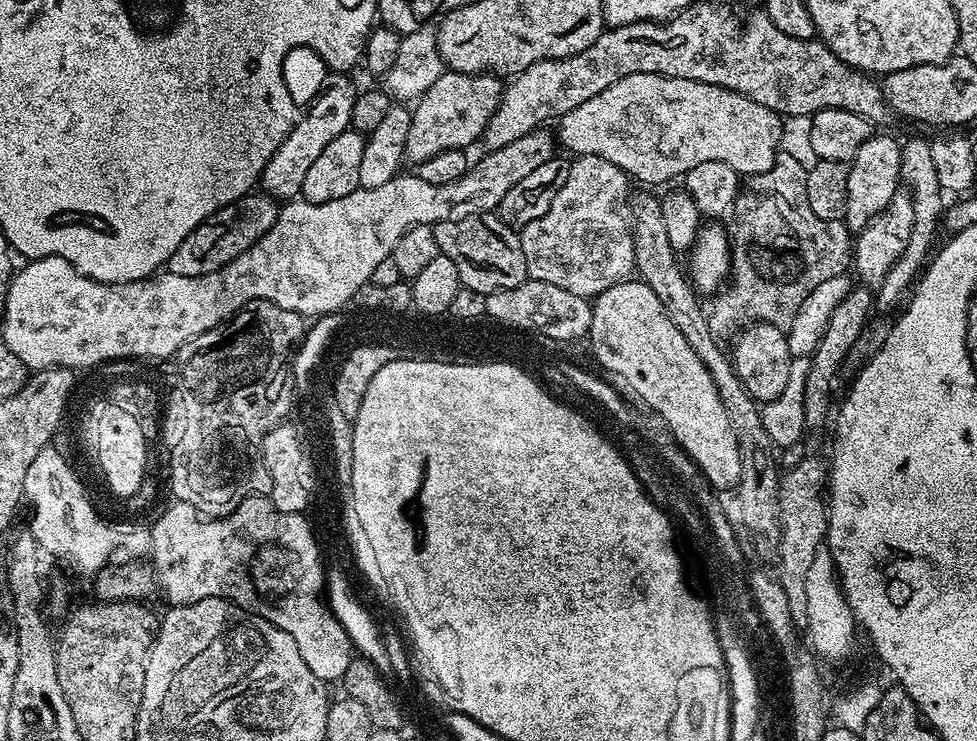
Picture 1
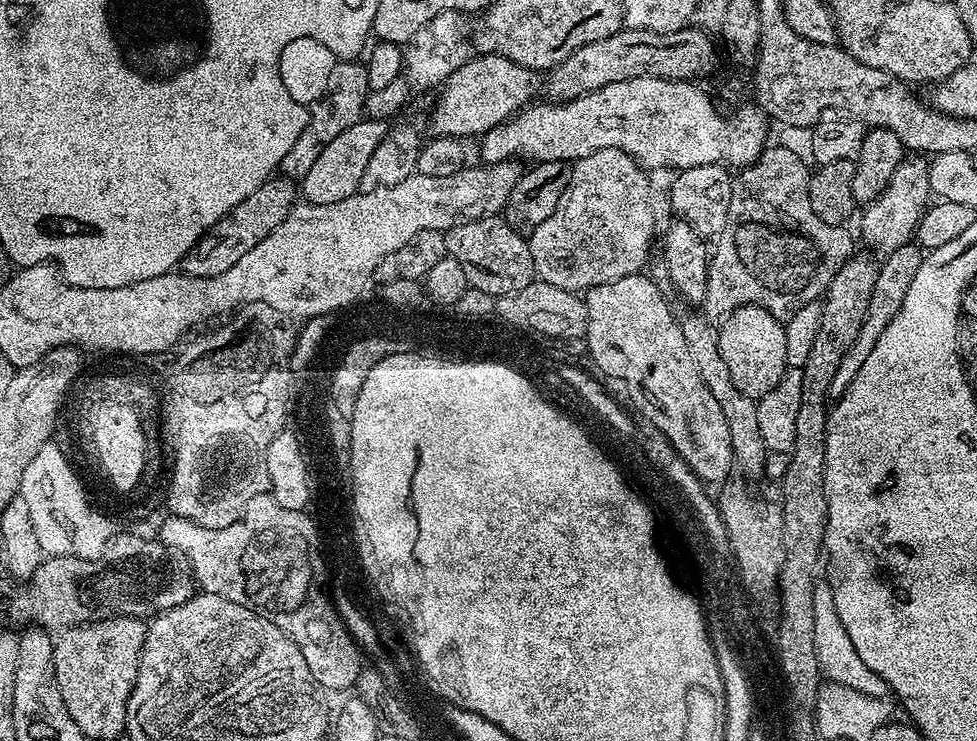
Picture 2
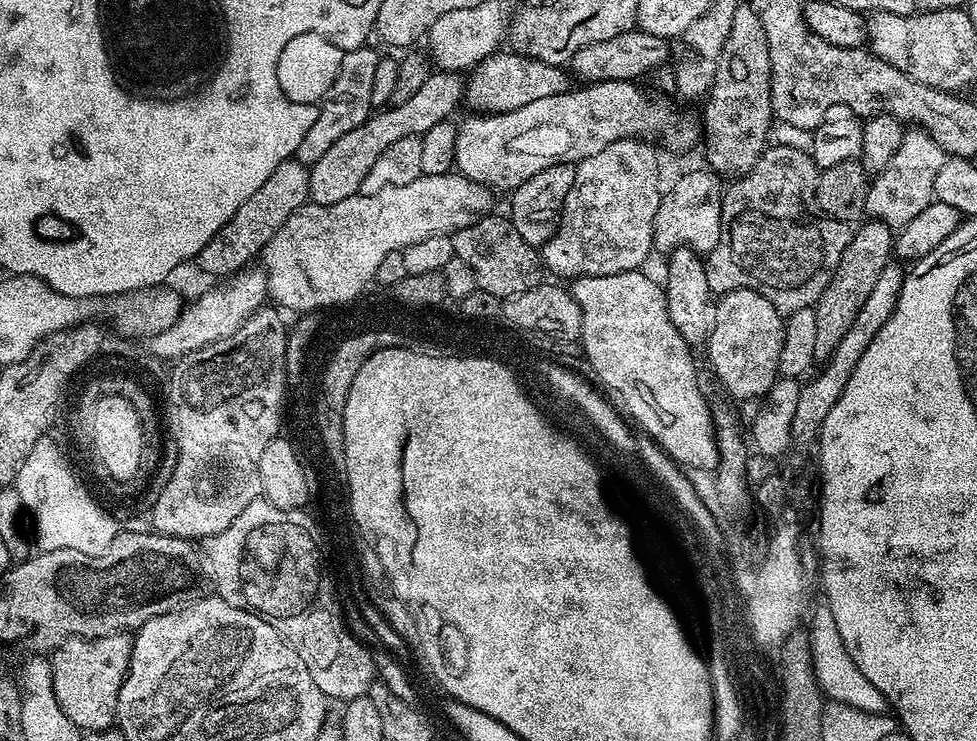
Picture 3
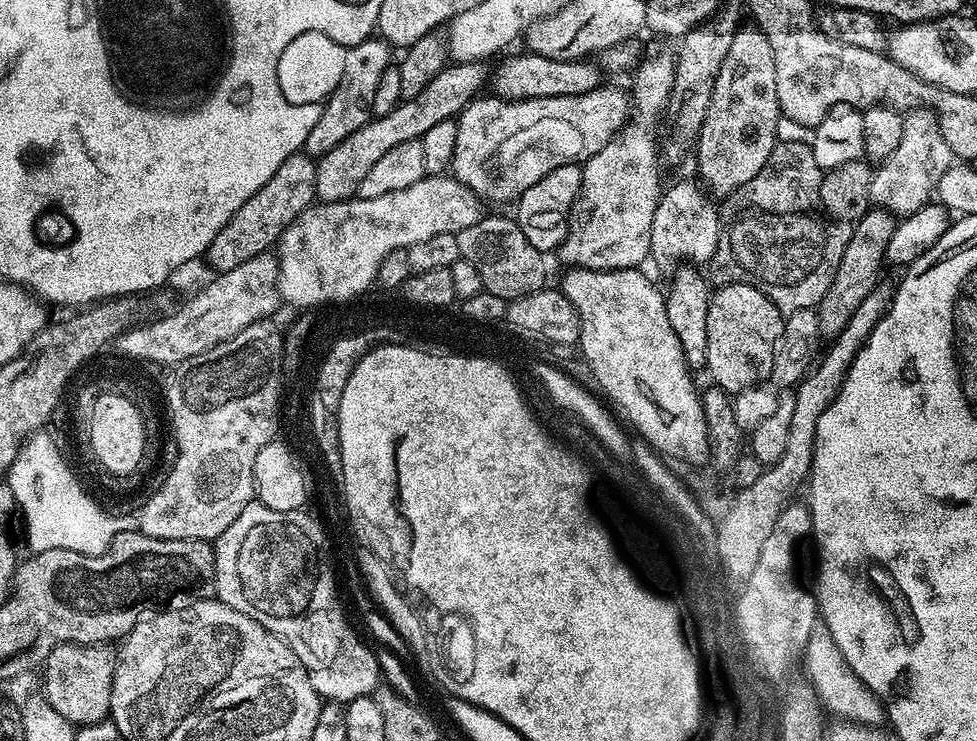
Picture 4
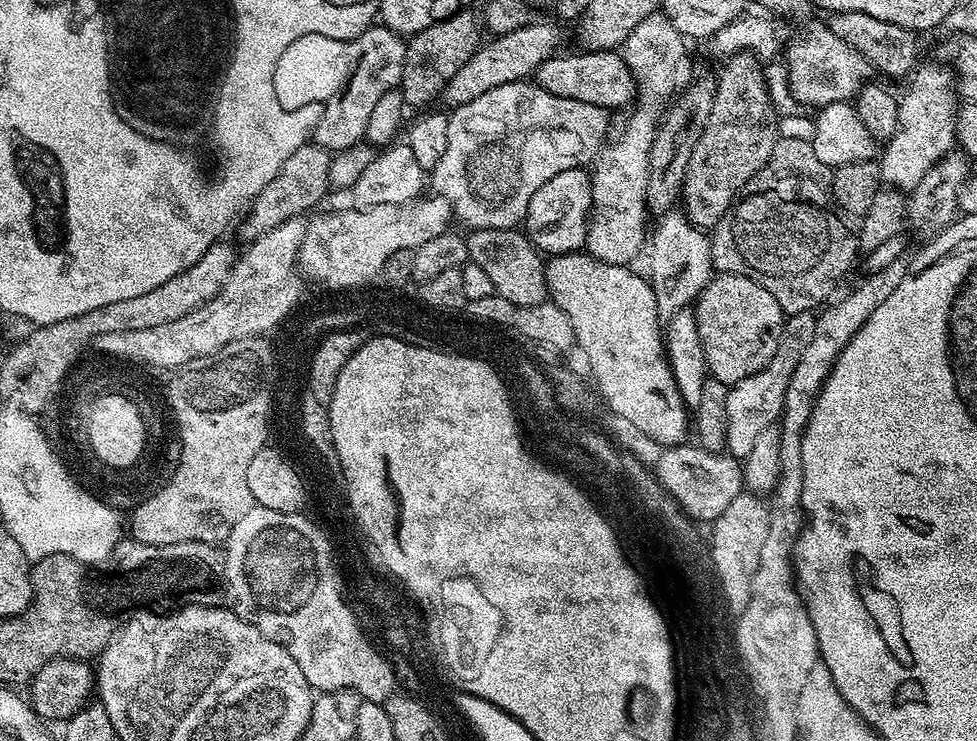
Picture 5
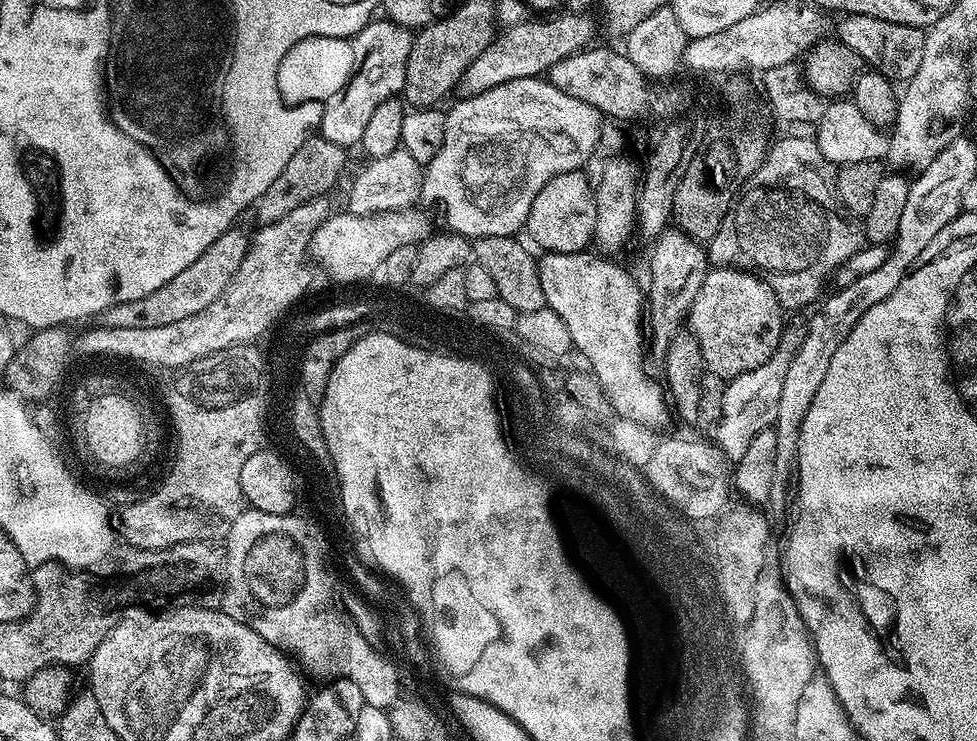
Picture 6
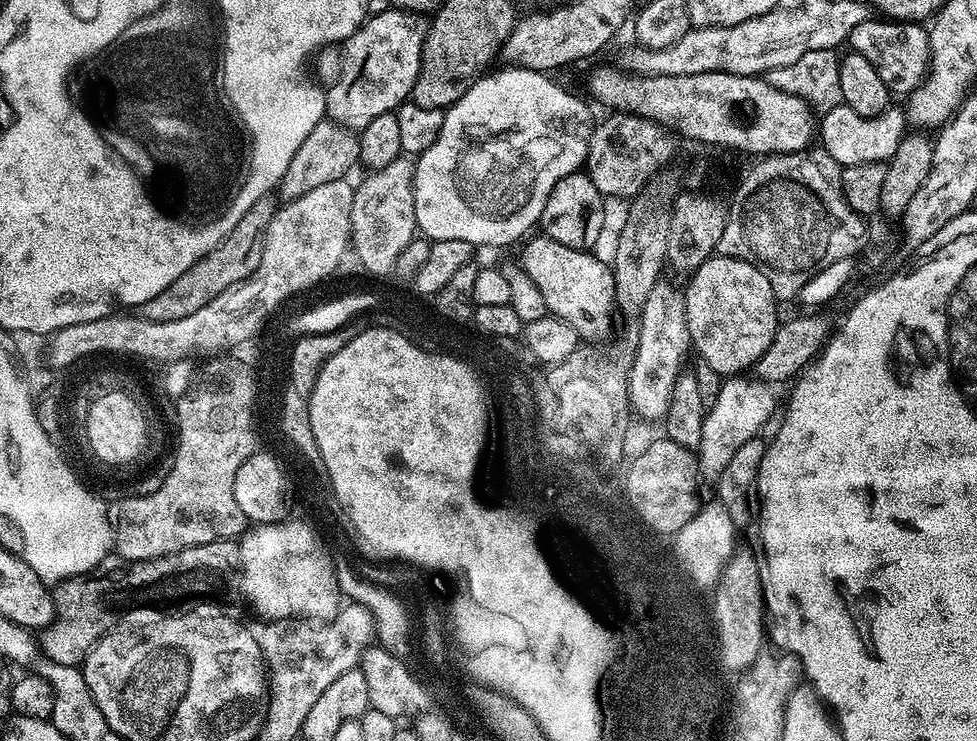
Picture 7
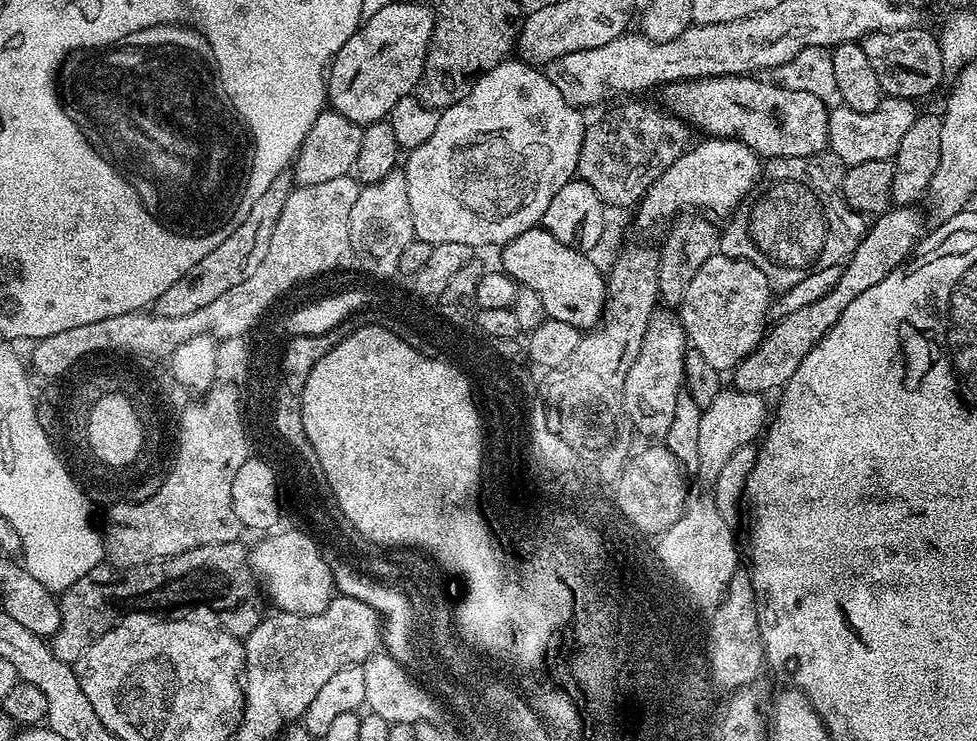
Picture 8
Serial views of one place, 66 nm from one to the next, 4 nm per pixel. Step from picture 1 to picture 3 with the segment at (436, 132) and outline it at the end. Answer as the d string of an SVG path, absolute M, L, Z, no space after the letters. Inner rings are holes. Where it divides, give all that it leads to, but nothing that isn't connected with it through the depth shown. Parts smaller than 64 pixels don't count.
M497 50L471 69L466 80L464 100L472 110L479 110L484 114L509 112L516 110L518 106L530 106L530 102L538 102L538 98L550 98L569 91L569 73L564 71L558 64L547 64L511 50Z

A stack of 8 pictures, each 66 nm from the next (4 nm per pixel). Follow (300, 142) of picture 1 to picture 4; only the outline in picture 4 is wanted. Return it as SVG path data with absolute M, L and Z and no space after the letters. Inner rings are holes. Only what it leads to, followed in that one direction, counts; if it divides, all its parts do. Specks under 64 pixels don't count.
M380 38L363 40L361 44L353 44L347 49L345 73L342 74L336 91L323 101L318 123L314 130L310 130L310 138L306 138L304 143L303 151L307 155L313 158L326 155L334 150L334 146L338 146L338 142L342 142L342 138L350 138L354 130L373 119L374 93L378 91L382 74L393 63L391 51L393 49Z

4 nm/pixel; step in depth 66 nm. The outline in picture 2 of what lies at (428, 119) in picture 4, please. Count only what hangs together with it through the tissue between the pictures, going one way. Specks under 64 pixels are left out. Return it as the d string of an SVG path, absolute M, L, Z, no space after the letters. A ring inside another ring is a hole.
M362 118L350 130L342 130L318 159L313 163L311 170L299 181L298 192L309 204L330 206L330 202L342 202L346 198L355 196L360 191L362 174L366 174L366 165L369 164L374 150L378 150L378 142L388 133L389 125L383 120Z

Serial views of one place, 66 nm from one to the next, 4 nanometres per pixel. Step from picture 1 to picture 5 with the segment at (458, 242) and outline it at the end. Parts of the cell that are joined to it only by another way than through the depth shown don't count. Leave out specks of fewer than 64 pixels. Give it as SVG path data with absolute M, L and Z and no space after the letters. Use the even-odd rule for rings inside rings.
M478 228L469 231L466 239L469 261L486 270L490 282L494 282L495 295L506 298L506 302L515 304L517 308L538 306L549 299L544 273L545 257L523 231L516 228Z

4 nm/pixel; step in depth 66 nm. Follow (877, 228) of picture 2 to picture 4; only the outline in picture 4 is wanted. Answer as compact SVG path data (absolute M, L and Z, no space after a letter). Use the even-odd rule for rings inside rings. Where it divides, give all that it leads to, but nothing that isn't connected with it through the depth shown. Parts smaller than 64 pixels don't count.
M925 106L913 108L904 116L902 138L890 154L873 171L870 182L872 204L887 209L888 212L903 218L929 203L932 193L939 189L942 174L952 167L954 157L946 138L940 129L935 112Z

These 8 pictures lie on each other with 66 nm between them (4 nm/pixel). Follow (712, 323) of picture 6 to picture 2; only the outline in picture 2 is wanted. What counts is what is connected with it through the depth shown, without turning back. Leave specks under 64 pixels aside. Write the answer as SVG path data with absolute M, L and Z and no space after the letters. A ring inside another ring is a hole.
M743 304L726 317L719 325L716 341L734 386L754 401L760 400L762 394L770 394L770 390L782 382L785 370L790 367L786 362L784 324L776 320L774 314L753 304Z

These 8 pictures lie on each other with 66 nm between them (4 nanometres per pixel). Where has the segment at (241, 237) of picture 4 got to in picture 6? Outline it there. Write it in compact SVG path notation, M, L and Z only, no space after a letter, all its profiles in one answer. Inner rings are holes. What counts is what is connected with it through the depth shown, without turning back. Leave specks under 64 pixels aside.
M319 134L309 136L306 142L302 142L302 146L298 146L294 158L290 158L290 162L286 162L282 174L278 174L278 178L274 178L270 190L260 196L258 209L260 208L261 217L259 219L267 222L286 218L286 214L290 214L290 210L294 210L314 198L331 193L330 190L335 186L336 179L344 172L344 156L346 156L345 149L330 142L324 136Z

